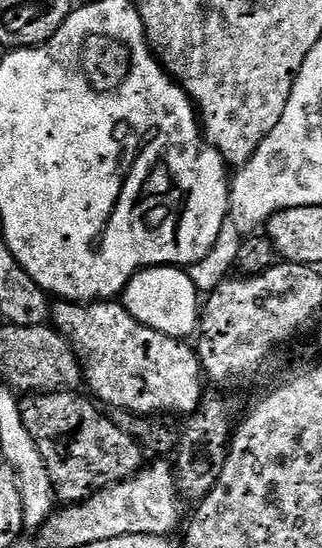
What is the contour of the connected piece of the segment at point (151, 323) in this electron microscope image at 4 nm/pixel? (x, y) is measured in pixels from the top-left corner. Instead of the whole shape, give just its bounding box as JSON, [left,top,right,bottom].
[121,266,201,339]

